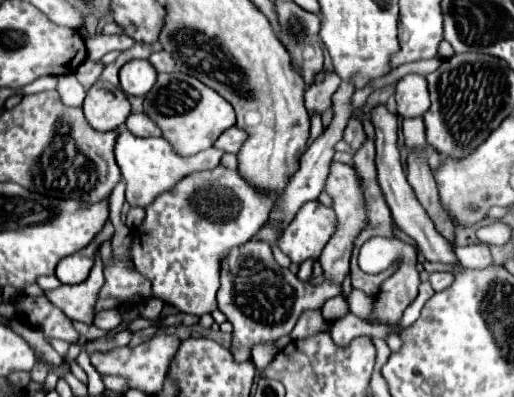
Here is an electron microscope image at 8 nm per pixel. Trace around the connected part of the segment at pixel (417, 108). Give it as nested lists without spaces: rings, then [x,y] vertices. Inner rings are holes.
[[[406,74],[396,86],[396,110],[402,118],[422,116],[430,108],[426,78],[418,74]]]

